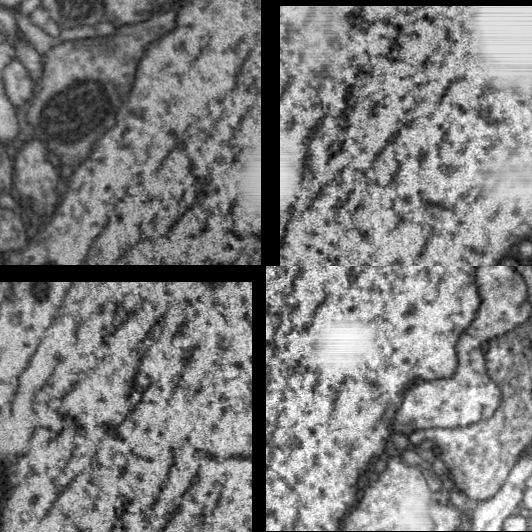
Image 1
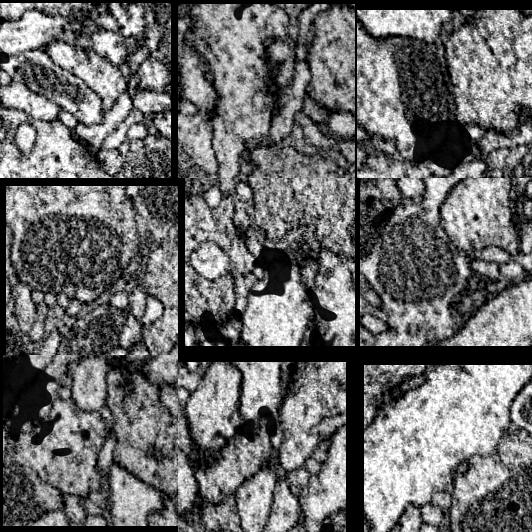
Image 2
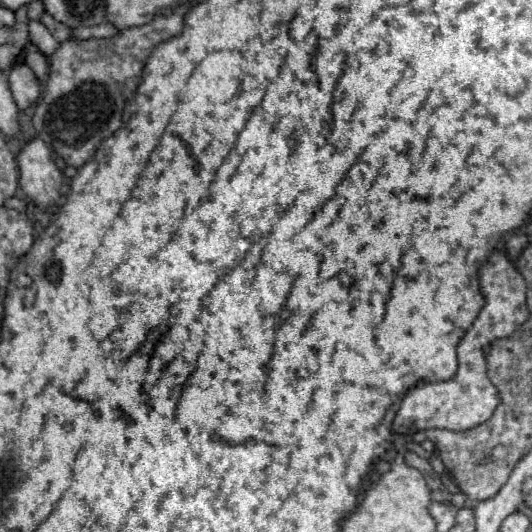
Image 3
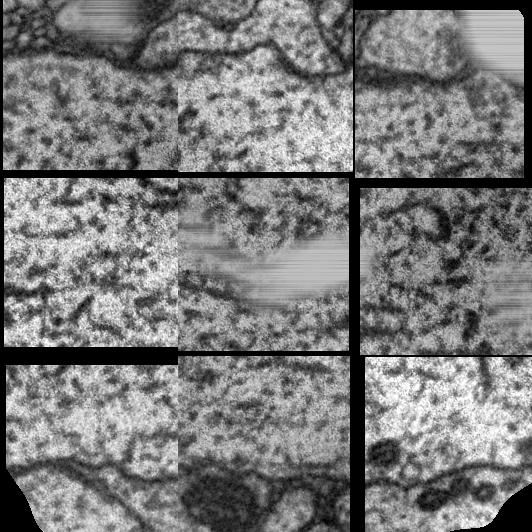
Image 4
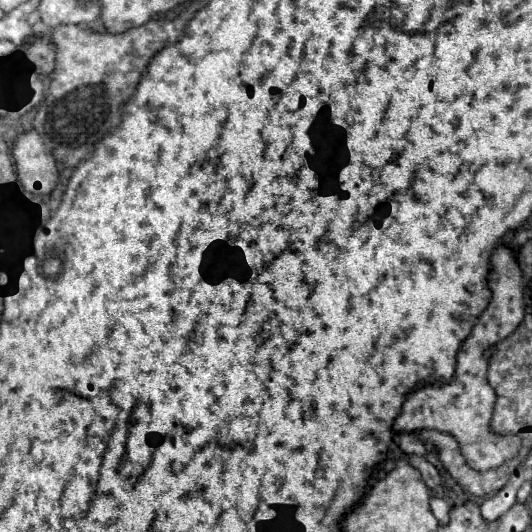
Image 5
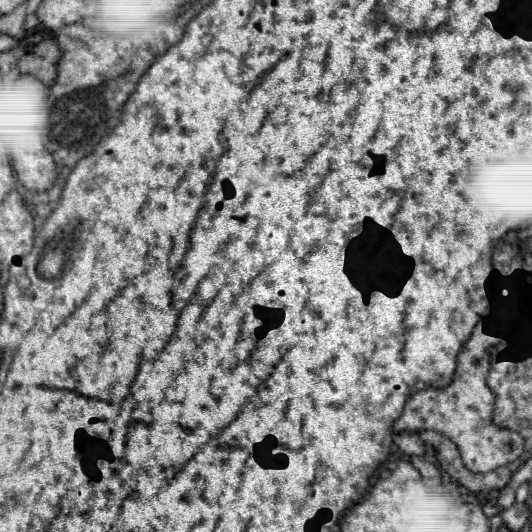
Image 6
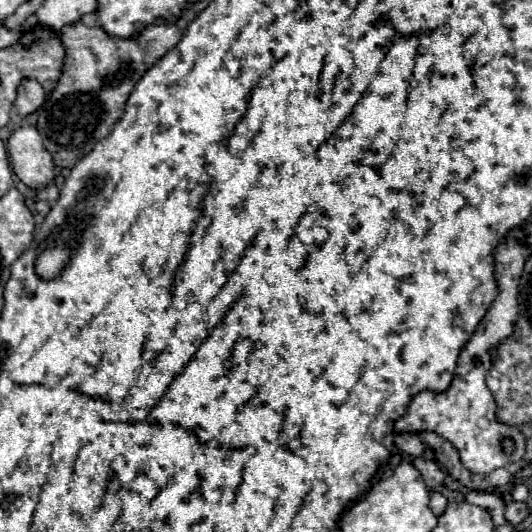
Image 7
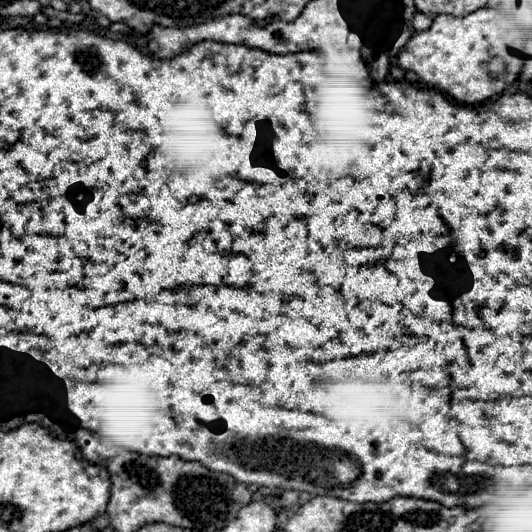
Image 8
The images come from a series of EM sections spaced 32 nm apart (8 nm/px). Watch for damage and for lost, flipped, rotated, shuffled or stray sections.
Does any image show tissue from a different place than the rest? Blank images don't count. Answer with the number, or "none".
2

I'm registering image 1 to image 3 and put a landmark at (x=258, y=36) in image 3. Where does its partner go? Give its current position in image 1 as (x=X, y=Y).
(x=253, y=34)

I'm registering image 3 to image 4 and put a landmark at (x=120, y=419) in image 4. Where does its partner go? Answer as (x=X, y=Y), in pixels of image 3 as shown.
(x=217, y=64)

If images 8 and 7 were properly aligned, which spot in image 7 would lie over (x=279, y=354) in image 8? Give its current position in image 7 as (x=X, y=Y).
(x=179, y=246)

